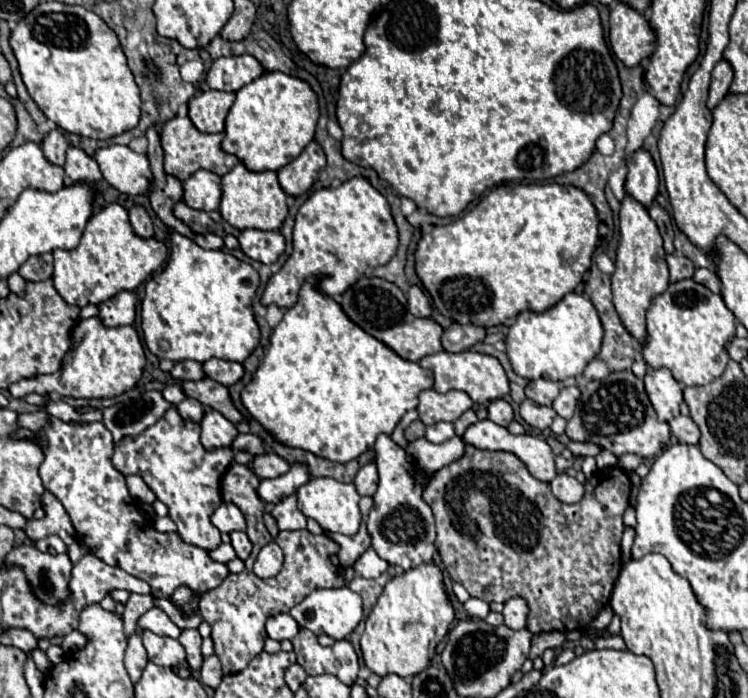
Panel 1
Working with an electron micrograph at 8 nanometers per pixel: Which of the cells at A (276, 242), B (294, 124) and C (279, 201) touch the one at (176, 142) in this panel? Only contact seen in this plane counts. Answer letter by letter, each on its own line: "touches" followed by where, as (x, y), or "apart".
A: apart
B: touches (226, 151)
C: touches (231, 168)

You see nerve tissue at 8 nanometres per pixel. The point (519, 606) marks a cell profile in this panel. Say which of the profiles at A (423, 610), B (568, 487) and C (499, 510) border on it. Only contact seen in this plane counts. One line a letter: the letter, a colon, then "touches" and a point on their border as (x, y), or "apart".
A: apart
B: apart
C: touches (526, 604)

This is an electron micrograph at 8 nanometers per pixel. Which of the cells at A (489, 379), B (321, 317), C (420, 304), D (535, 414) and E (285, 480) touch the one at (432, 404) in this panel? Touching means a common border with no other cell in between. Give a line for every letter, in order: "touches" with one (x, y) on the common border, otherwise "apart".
A: touches (455, 389)
B: touches (420, 393)
C: apart
D: apart
E: apart

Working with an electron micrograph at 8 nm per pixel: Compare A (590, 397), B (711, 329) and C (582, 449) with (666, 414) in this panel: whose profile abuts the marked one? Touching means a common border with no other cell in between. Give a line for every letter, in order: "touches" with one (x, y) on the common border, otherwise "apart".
A: touches (652, 403)
B: touches (671, 373)
C: apart

